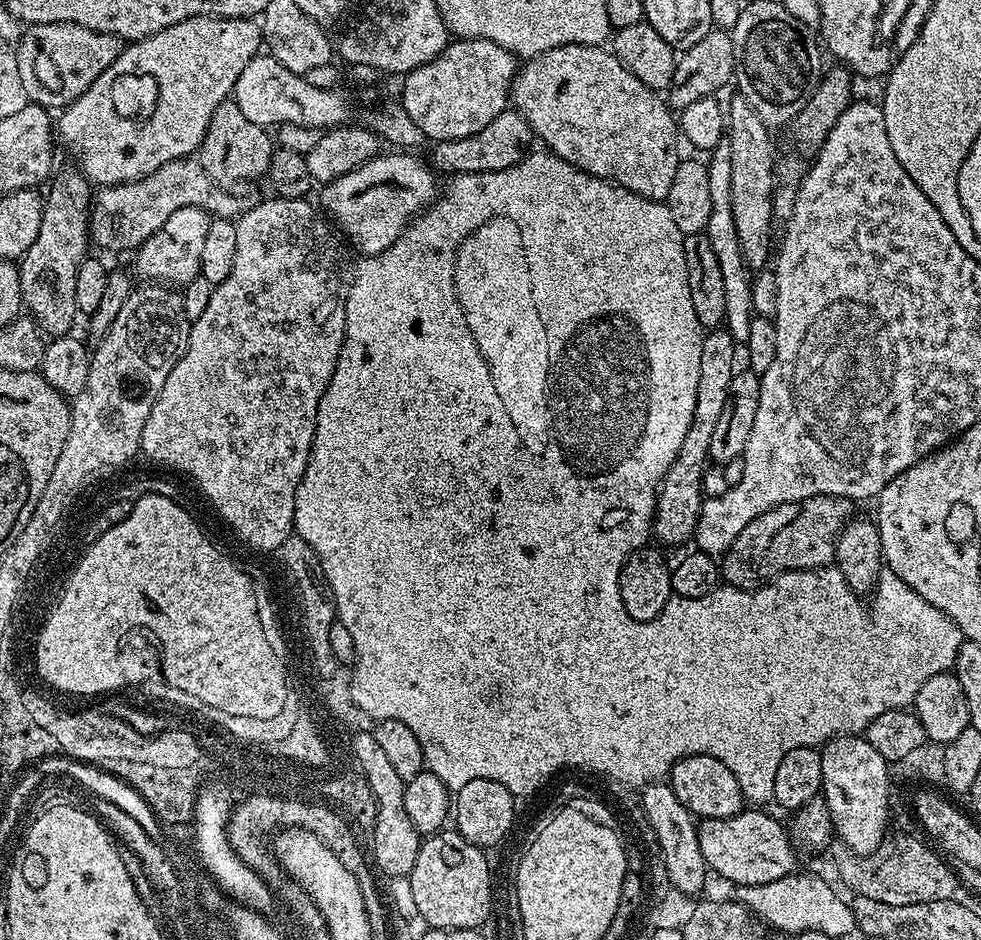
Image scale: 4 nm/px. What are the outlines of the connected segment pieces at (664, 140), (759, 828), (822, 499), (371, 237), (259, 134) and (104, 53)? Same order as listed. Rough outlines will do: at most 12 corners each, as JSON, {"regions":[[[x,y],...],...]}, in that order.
{"regions":[[[607,47],[525,59],[511,103],[553,156],[667,201],[665,97]],[[764,810],[701,819],[702,858],[732,886],[797,871],[798,853]],[[845,496],[754,518],[719,561],[733,588],[826,568],[853,519]],[[404,150],[319,189],[360,256],[382,254],[438,195]],[[235,99],[210,118],[198,159],[214,182],[267,173],[274,143]],[[27,25],[14,49],[29,101],[63,110],[119,58],[86,26]]]}

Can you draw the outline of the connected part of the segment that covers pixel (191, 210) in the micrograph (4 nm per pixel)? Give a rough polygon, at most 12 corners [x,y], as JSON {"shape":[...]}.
{"shape":[[174,210],[135,249],[141,281],[185,286],[200,275],[210,223]]}

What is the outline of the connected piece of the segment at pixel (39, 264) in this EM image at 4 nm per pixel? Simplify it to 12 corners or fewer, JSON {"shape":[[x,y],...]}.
{"shape":[[55,173],[38,238],[18,260],[24,308],[73,331],[94,188]]}

